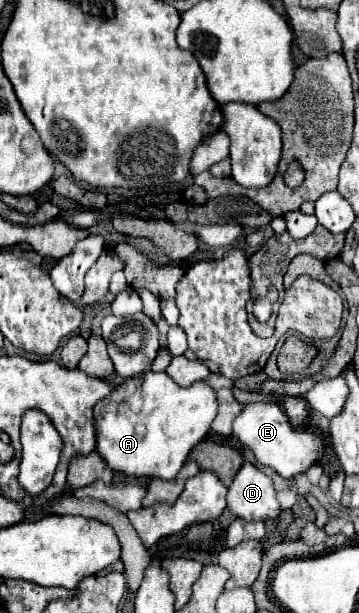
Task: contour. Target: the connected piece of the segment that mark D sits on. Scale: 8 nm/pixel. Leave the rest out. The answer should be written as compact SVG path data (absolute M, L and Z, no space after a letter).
M243 462L235 474L227 492L227 508L245 522L277 518L281 510L271 478L251 462Z

